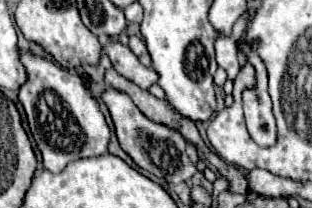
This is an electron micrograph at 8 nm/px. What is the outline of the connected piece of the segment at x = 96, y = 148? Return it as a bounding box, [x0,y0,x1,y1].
[18,49,110,173]

